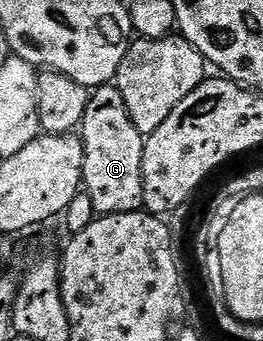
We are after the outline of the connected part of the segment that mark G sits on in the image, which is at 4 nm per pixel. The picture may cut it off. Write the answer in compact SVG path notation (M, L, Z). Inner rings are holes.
M115 83L104 84L89 95L84 122L78 129L78 135L84 142L84 182L83 191L88 192L93 213L113 216L123 212L139 212L144 207L142 198L142 154L146 137L130 122L130 110L126 110L126 101L116 88Z

